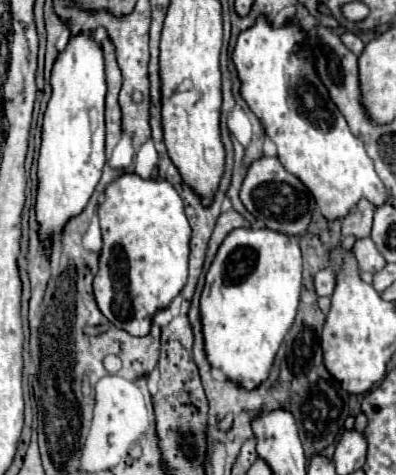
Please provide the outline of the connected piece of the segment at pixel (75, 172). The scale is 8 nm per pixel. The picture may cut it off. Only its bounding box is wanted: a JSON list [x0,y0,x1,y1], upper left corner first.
[37,33,105,249]

